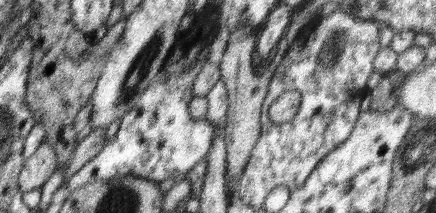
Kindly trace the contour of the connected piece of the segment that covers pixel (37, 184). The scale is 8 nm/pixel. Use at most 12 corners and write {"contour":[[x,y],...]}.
{"contour":[[51,144],[25,160],[18,177],[25,193],[40,189],[57,169]]}

